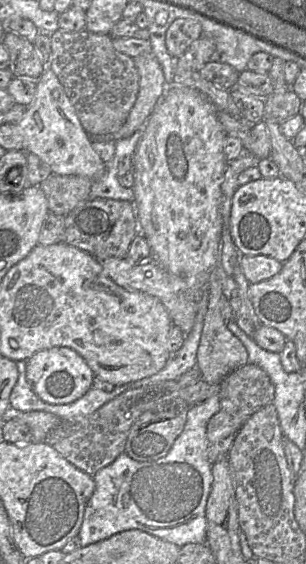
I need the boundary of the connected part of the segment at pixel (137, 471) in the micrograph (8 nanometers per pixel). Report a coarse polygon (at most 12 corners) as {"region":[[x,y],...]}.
{"region":[[190,407],[167,455],[92,476],[81,547],[133,529],[206,543],[207,424]]}

